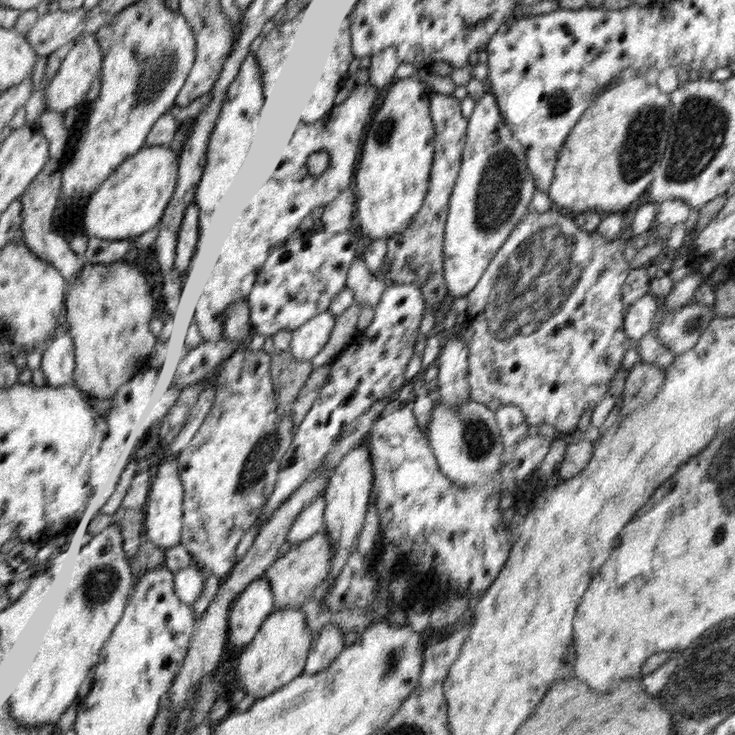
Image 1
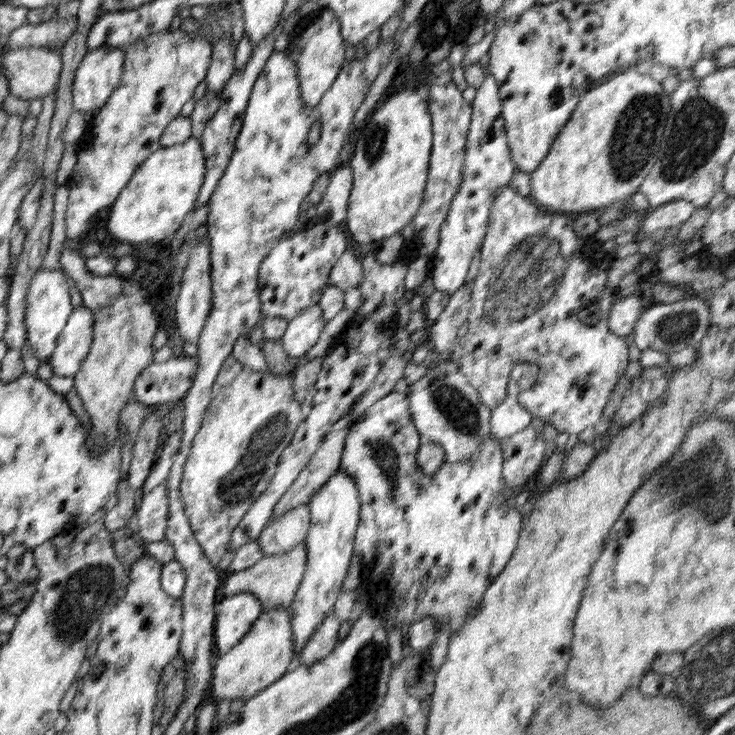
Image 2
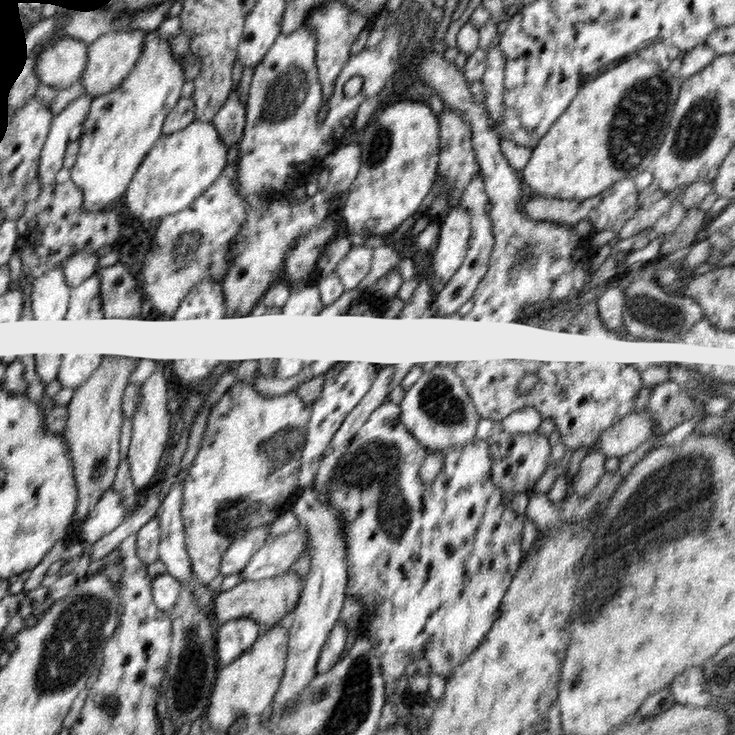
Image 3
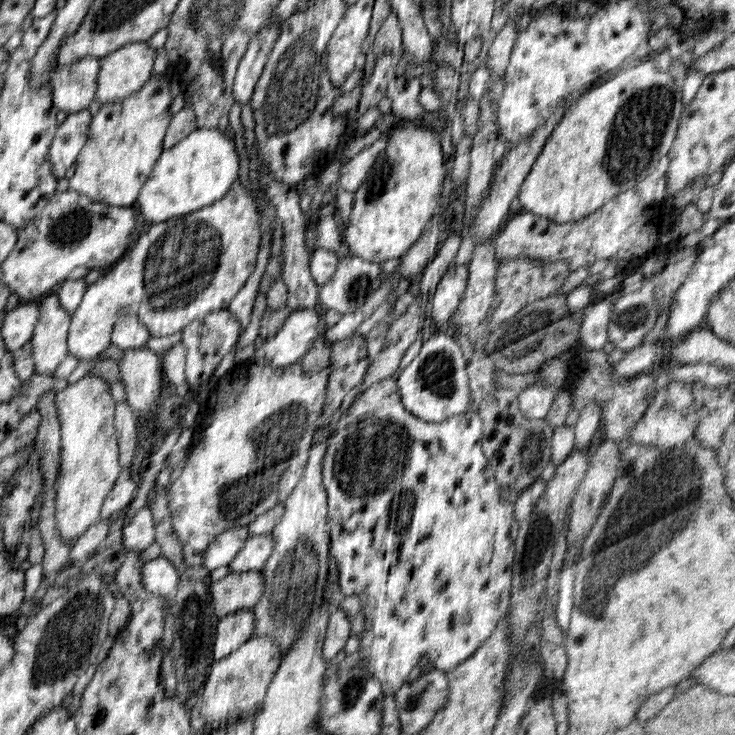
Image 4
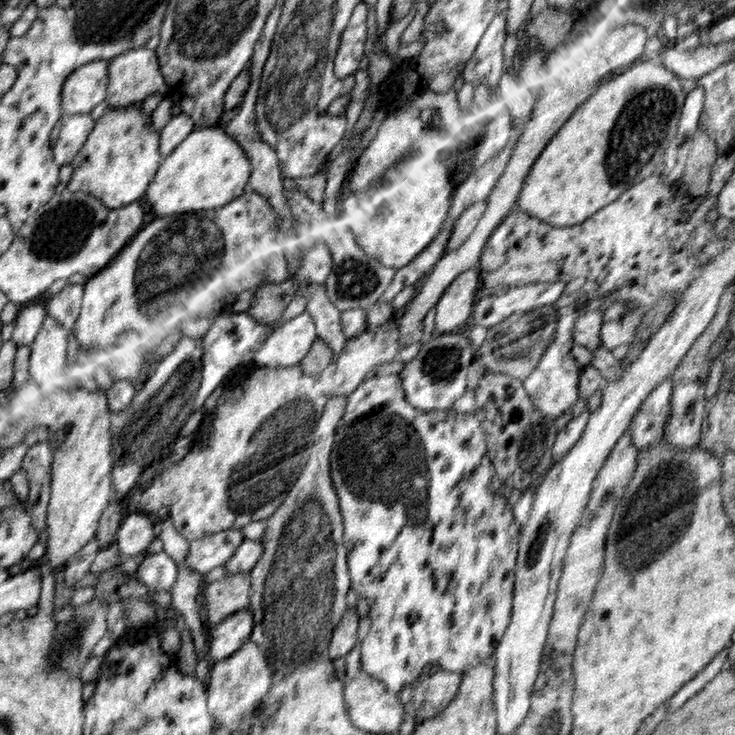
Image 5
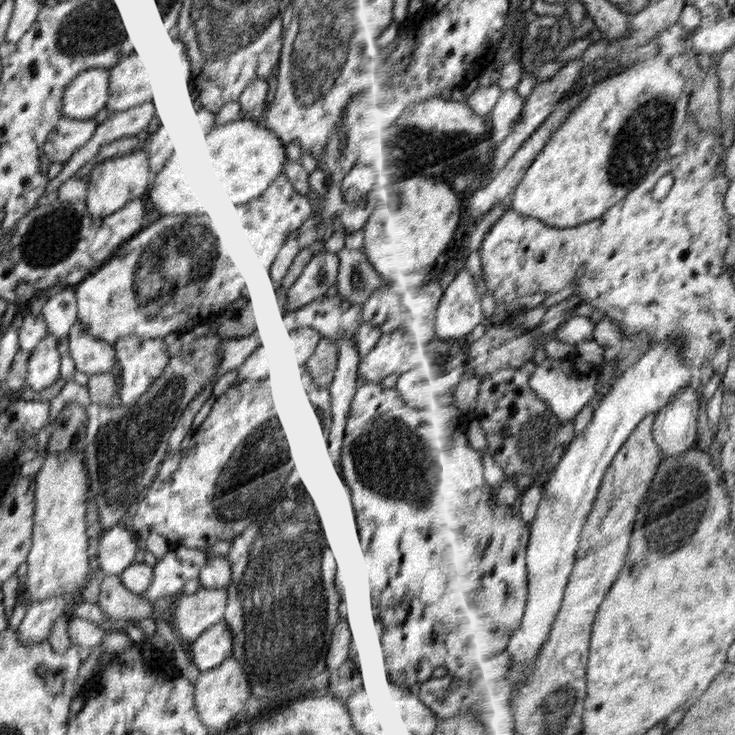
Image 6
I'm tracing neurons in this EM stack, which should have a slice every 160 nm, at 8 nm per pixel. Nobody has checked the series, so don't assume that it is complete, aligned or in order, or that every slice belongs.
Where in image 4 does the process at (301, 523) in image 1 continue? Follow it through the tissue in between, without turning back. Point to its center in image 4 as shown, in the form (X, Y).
(258, 549)

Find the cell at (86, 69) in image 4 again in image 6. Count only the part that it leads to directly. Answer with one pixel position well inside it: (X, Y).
(89, 93)

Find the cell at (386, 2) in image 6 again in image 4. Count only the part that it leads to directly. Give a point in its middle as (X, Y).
(346, 41)

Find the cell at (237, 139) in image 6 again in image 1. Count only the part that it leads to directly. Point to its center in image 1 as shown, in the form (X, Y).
(132, 201)

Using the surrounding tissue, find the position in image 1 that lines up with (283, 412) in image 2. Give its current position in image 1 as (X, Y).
(290, 415)

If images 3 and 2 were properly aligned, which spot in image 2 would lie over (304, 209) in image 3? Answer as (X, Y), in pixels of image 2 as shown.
(303, 225)

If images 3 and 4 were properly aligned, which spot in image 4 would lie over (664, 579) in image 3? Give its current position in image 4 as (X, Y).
(664, 570)

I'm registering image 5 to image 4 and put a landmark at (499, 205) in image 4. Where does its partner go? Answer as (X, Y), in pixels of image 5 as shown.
(503, 202)

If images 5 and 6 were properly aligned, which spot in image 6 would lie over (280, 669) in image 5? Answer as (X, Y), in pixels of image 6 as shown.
(267, 680)

